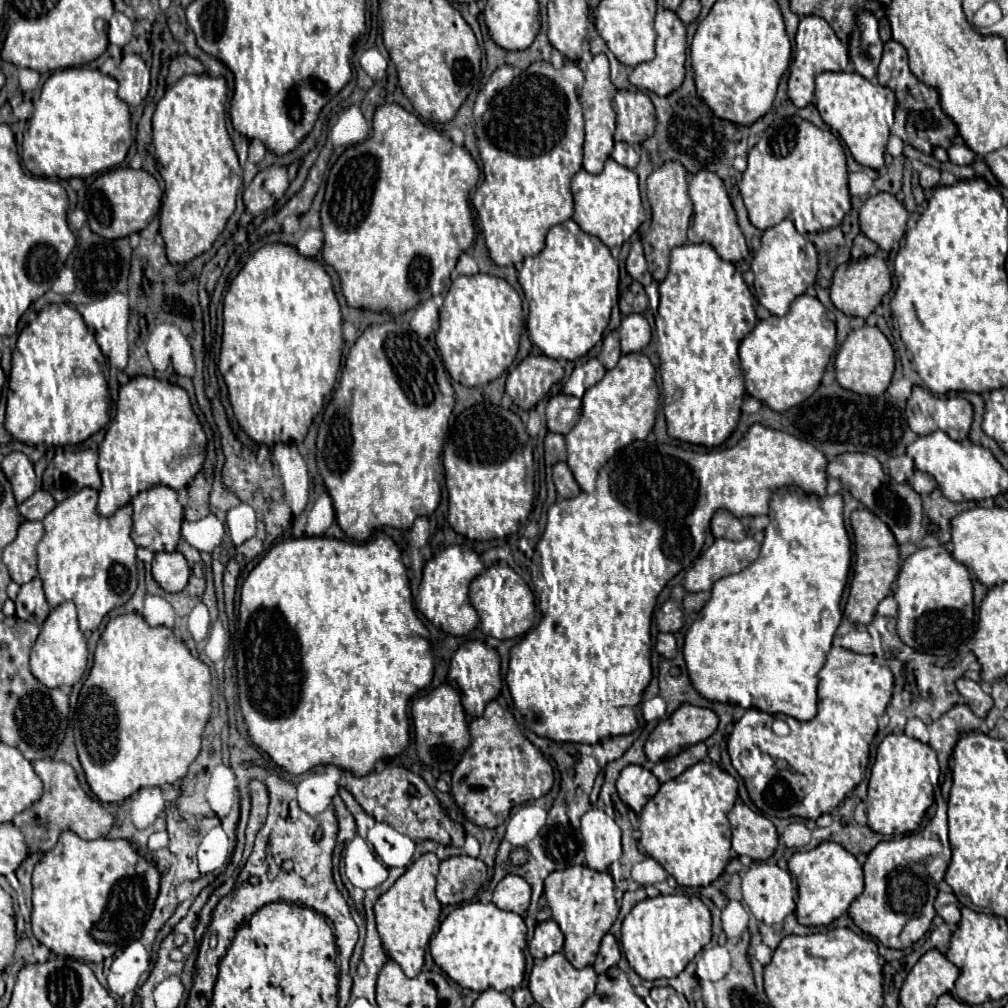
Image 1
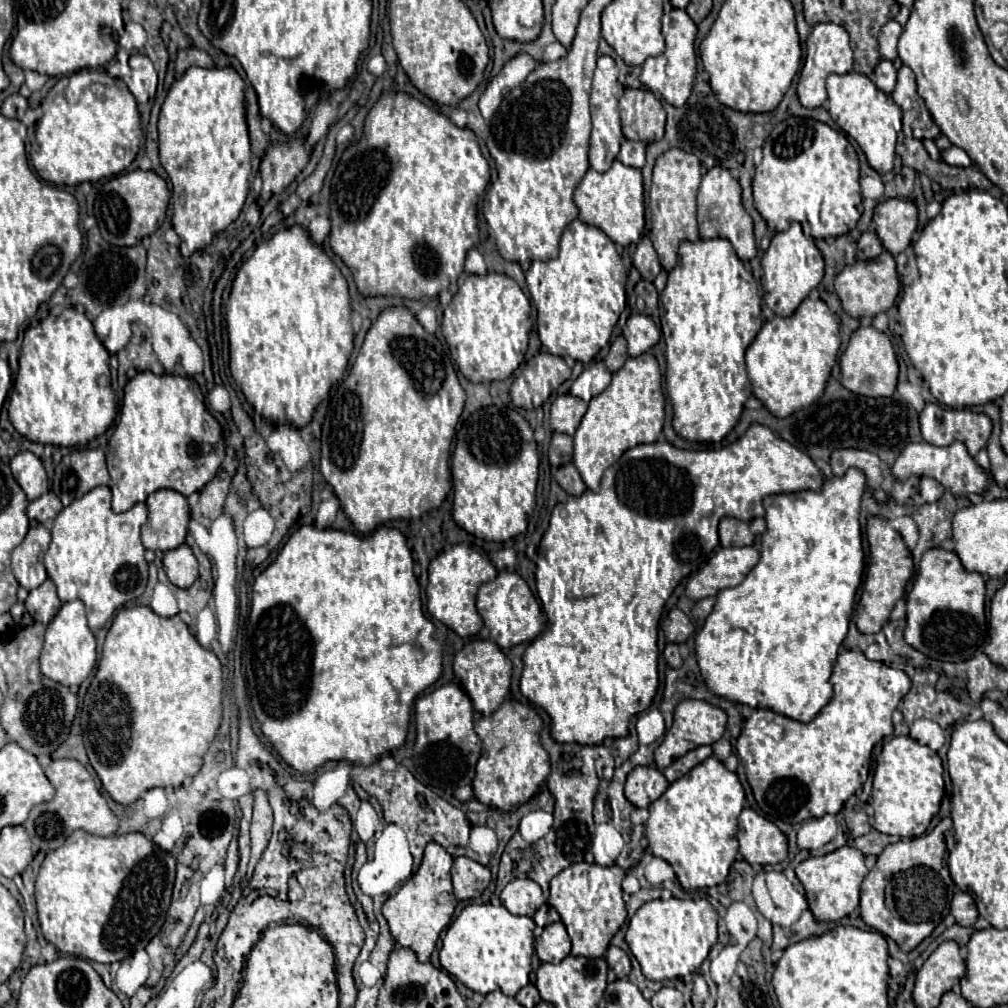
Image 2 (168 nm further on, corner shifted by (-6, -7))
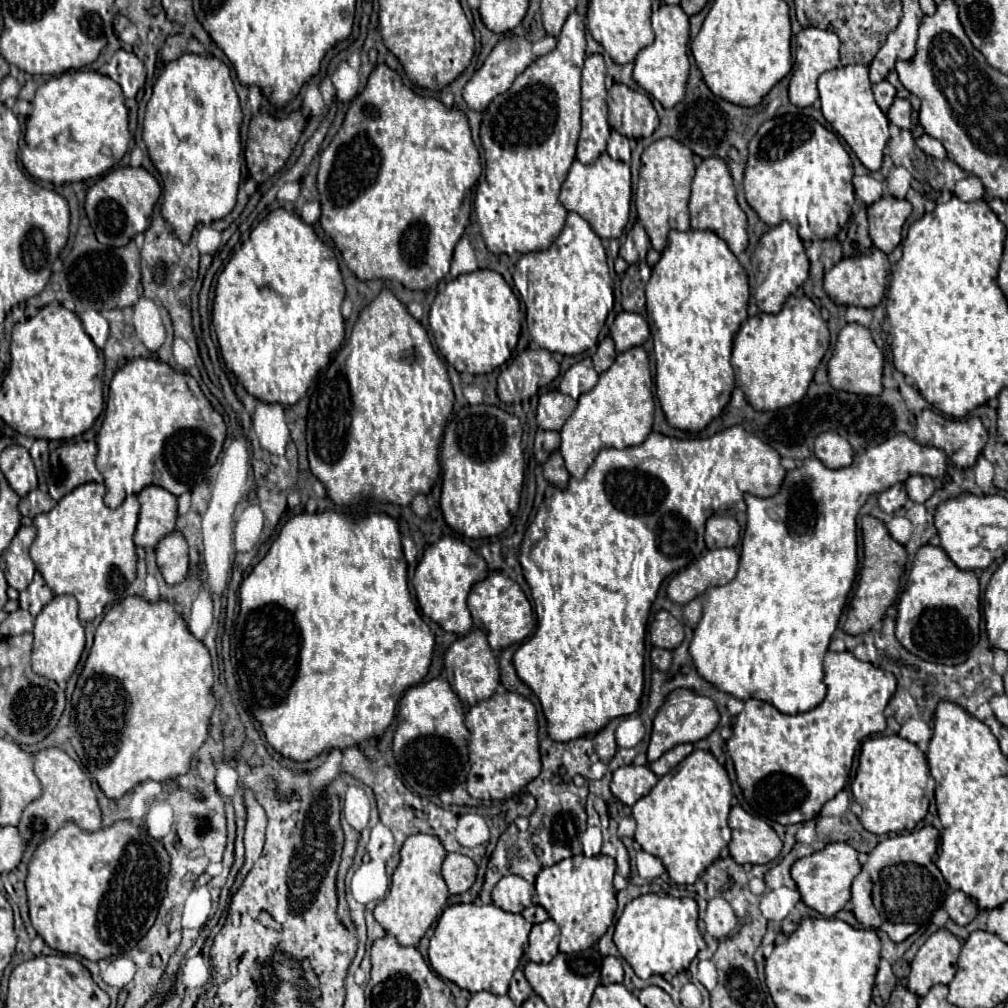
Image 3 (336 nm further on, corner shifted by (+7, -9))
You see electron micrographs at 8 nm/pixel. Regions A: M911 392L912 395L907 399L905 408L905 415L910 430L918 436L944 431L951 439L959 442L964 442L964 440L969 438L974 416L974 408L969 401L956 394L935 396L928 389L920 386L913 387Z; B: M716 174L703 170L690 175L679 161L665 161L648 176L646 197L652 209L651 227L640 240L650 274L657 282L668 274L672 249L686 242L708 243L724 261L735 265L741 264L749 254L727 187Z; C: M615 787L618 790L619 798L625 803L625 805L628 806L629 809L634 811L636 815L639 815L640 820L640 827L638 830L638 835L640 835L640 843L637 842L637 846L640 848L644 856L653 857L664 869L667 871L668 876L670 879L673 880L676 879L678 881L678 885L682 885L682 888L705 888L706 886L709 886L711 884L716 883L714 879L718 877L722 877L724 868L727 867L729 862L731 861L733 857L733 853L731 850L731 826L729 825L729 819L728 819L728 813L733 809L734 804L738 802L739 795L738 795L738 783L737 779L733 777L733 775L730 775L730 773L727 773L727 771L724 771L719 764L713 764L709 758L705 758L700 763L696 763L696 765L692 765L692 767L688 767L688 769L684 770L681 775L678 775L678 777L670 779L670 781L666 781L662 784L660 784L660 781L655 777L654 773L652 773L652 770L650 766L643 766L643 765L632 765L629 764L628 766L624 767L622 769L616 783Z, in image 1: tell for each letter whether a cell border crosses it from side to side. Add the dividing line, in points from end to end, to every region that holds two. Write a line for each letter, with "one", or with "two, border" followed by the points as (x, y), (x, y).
A: one
B: two, border (690, 175), (688, 177), (688, 196), (692, 203), (692, 215), (686, 232), (688, 241)
C: two, border (661, 784), (658, 790), (643, 805), (639, 814)

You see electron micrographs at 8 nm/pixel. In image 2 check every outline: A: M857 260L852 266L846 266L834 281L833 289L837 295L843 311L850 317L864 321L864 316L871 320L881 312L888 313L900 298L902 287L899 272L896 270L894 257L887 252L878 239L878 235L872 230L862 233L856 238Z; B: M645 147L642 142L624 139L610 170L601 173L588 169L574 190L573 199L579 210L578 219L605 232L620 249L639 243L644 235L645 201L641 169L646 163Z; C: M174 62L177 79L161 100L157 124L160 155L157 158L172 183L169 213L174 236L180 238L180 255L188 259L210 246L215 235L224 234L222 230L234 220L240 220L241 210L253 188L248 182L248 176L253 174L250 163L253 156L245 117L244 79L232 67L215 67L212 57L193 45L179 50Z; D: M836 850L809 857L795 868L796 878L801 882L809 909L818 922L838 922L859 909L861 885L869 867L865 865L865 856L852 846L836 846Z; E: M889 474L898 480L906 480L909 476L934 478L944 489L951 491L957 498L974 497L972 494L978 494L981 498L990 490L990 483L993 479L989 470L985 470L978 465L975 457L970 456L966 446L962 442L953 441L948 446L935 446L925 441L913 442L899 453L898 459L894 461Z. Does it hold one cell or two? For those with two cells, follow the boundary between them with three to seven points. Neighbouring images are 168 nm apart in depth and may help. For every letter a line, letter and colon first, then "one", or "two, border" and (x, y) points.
A: two, border (885, 249), (871, 260), (858, 261)
B: two, border (616, 159), (626, 165), (640, 169)
C: two, border (214, 67), (207, 68), (193, 65), (177, 77)
D: one
E: one

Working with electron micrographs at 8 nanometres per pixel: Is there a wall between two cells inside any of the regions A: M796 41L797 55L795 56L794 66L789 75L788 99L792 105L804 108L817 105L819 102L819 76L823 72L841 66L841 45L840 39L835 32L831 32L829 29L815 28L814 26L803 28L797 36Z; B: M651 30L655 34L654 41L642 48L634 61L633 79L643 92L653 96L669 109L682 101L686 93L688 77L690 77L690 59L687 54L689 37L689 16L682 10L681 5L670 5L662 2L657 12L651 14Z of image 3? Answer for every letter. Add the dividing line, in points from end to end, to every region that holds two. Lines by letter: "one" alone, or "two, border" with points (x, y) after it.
A: one
B: one

